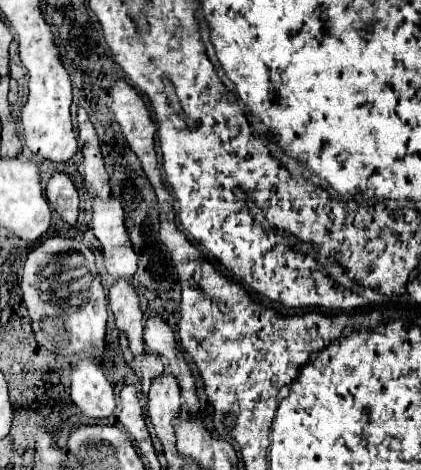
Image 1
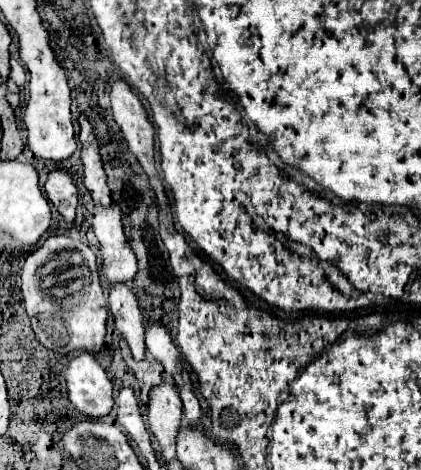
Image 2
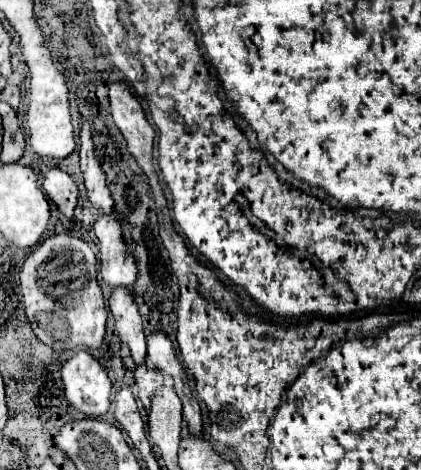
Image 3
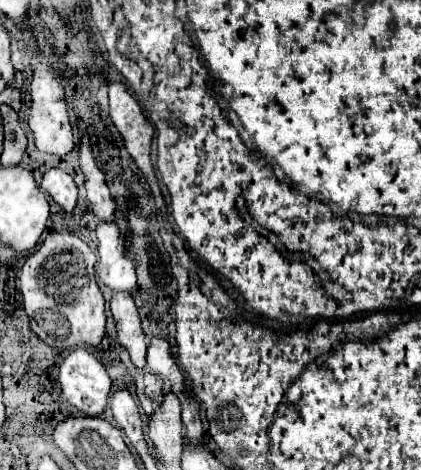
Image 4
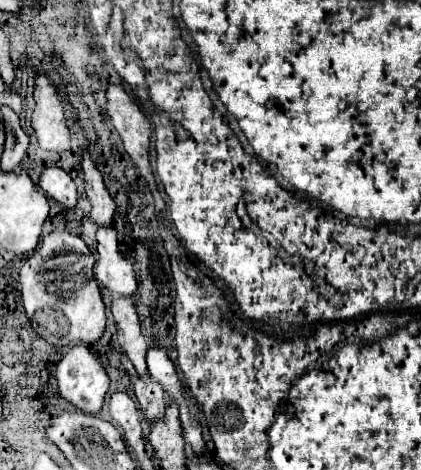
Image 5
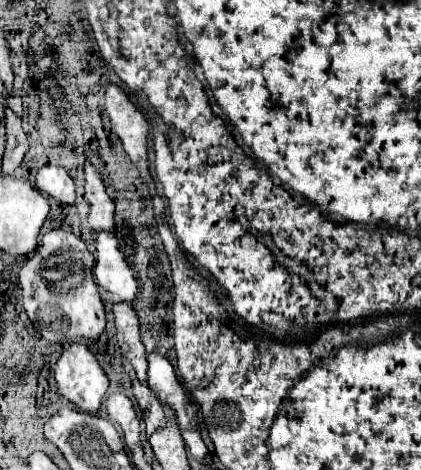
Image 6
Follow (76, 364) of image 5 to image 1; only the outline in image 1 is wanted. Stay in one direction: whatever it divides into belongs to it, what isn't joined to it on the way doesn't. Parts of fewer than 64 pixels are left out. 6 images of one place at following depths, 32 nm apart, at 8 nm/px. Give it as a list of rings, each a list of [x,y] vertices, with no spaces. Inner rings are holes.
[[[78,360],[72,368],[72,402],[76,408],[94,420],[110,418],[116,410],[112,384],[94,360]]]

